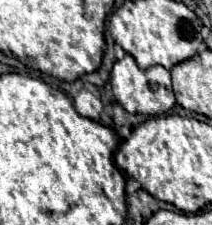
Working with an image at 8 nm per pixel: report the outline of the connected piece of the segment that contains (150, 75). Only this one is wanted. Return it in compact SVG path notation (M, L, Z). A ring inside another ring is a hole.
M126 55L122 61L114 63L114 69L110 73L110 83L112 83L112 93L116 97L116 101L128 111L128 113L138 113L138 115L146 115L146 117L154 117L154 115L164 115L168 113L176 99L170 85L170 71L156 65L150 69L140 69L134 61L132 55Z

